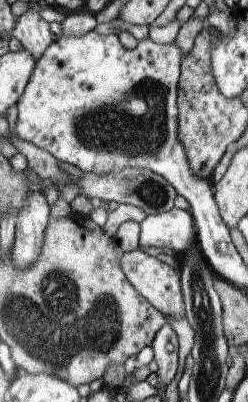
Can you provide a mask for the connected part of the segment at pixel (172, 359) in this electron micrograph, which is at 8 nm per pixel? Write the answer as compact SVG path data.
M170 323L164 324L162 330L155 337L151 347L154 351L154 359L157 363L157 386L167 386L178 373L178 333Z

